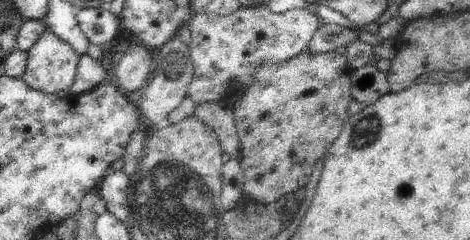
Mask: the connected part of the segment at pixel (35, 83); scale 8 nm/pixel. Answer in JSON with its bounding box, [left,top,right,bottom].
[22,29,80,95]

